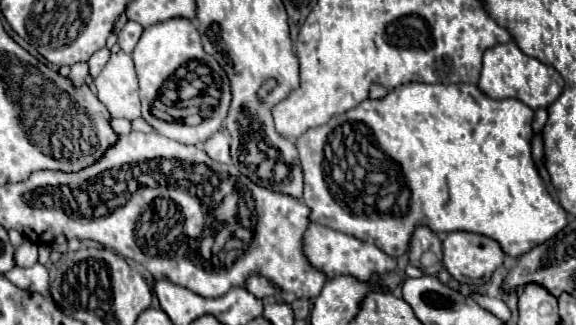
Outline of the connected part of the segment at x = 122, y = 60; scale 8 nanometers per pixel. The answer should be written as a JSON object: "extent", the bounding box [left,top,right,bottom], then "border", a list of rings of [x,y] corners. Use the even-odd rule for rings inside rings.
{"extent":[94,51,140,117],"border":[[[124,51],[112,53],[102,73],[94,79],[94,85],[98,89],[98,99],[106,105],[112,117],[140,117],[138,79],[130,55]]]}

